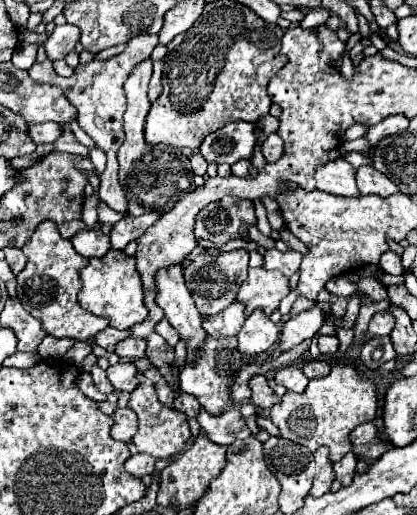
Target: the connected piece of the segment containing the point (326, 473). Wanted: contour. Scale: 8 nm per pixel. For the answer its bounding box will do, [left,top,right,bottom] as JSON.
[311,446,335,496]

